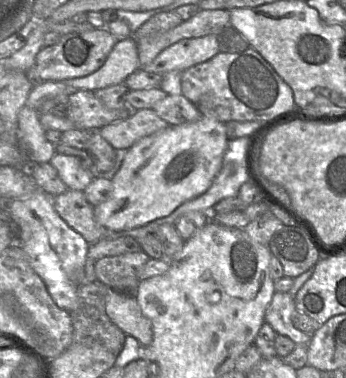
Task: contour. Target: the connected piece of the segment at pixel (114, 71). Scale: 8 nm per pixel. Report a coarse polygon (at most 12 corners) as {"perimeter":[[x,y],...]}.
{"perimeter":[[132,36],[119,40],[95,72],[61,81],[96,91],[123,83],[140,68]]}

